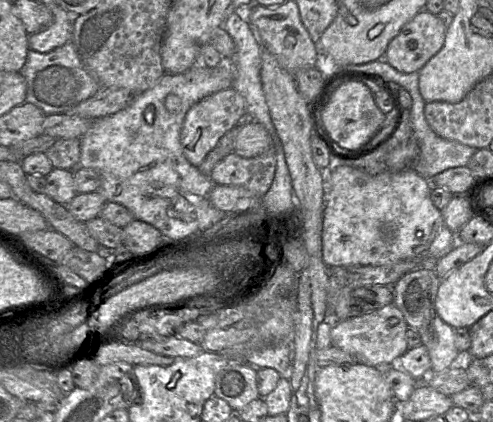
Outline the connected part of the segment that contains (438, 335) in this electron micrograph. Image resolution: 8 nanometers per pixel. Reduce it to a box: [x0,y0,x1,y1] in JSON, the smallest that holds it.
[393,268,459,373]

